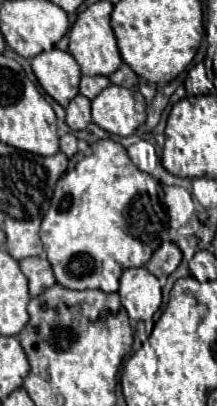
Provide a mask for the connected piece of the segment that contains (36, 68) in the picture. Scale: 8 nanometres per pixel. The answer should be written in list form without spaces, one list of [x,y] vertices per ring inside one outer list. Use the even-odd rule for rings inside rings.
[[[57,47],[43,51],[31,59],[31,67],[39,85],[61,107],[67,107],[69,101],[79,93],[81,71],[67,51],[61,51]]]

